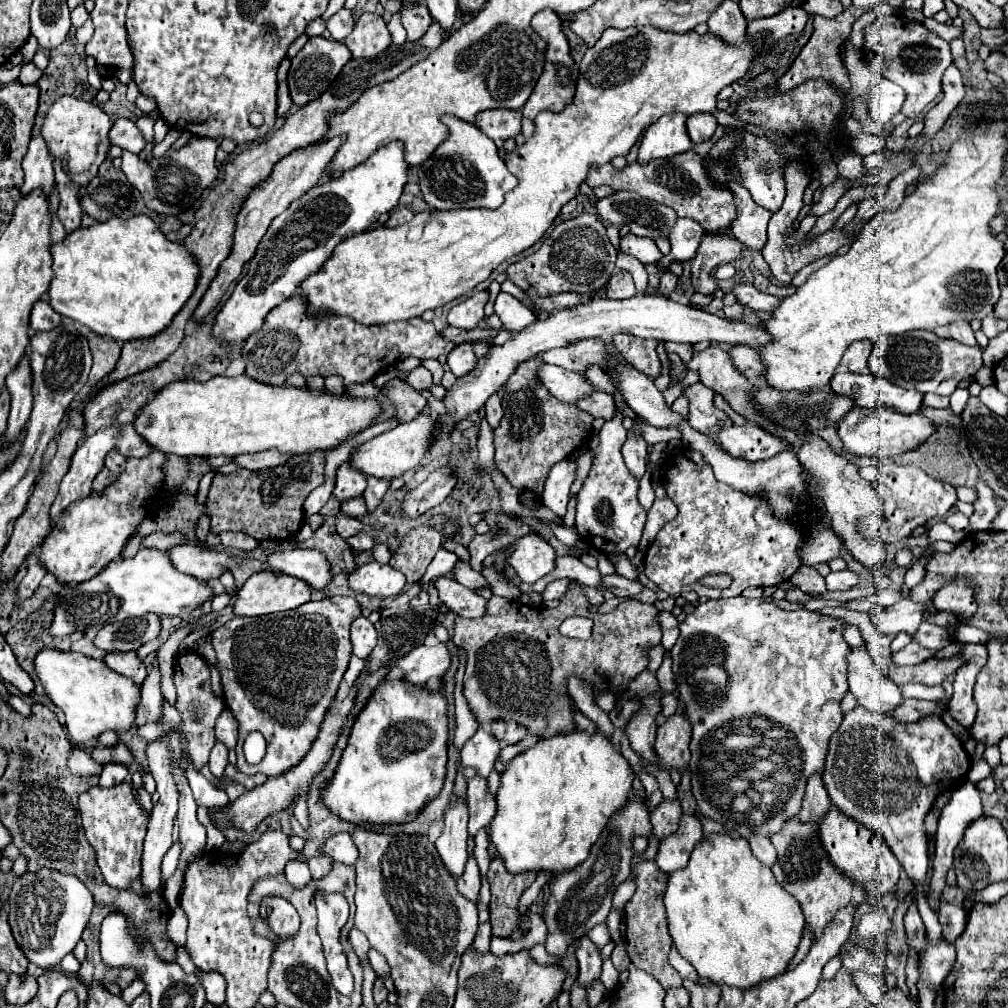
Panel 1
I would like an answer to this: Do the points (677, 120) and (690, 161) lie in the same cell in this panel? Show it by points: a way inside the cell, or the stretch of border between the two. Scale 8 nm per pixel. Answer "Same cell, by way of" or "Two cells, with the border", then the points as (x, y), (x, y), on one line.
Two cells, with the border (637, 162), (647, 163), (651, 162), (651, 160), (655, 158), (672, 158), (674, 155), (685, 153), (686, 151), (689, 151), (693, 148)

